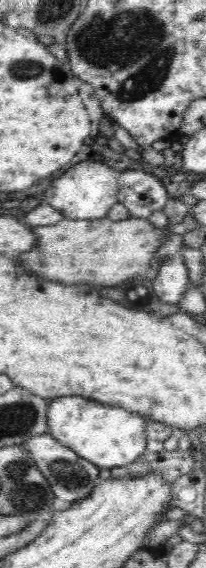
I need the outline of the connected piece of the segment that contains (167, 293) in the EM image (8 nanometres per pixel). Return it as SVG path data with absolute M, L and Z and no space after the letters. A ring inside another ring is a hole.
M177 252L168 256L157 269L156 278L152 281L155 293L160 301L177 303L189 285L189 275L182 254Z

